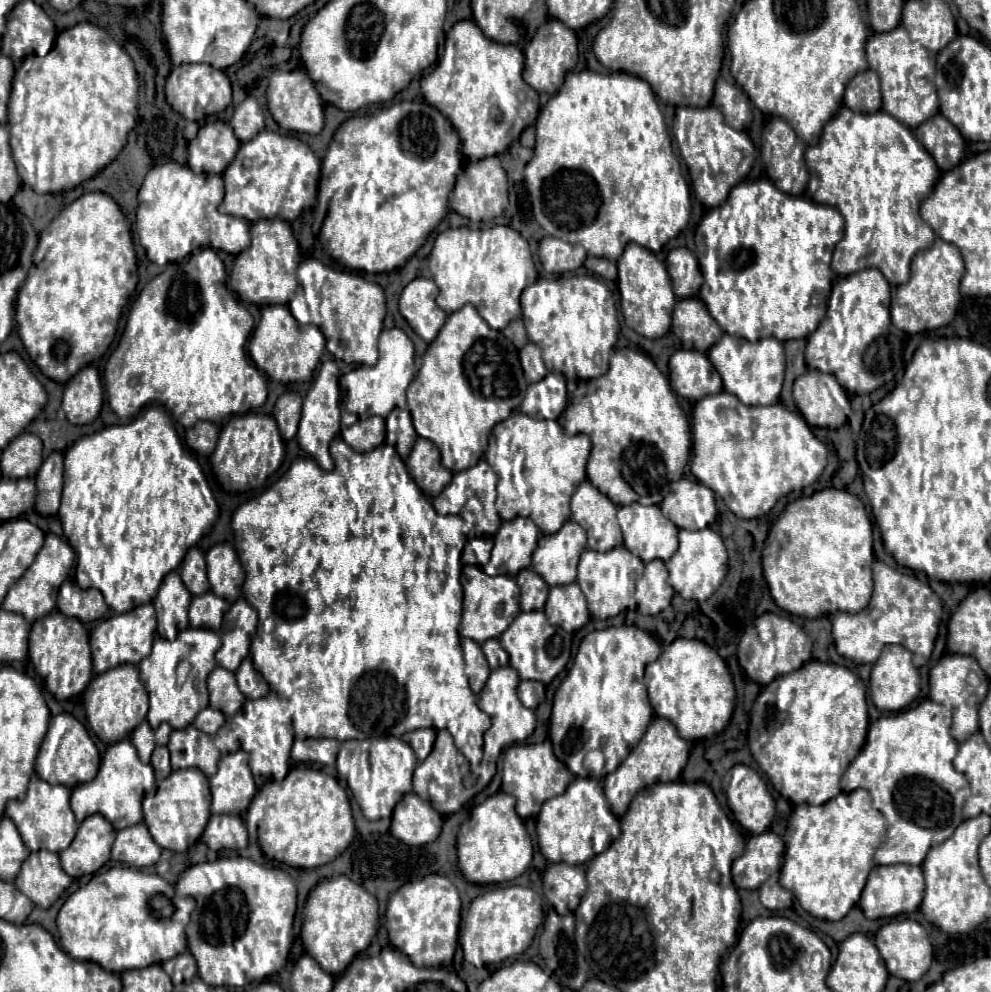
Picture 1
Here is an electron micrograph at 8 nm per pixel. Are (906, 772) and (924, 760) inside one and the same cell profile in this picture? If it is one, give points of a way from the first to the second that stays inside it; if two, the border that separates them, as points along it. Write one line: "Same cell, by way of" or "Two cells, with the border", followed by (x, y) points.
Same cell, by way of (915, 763)

